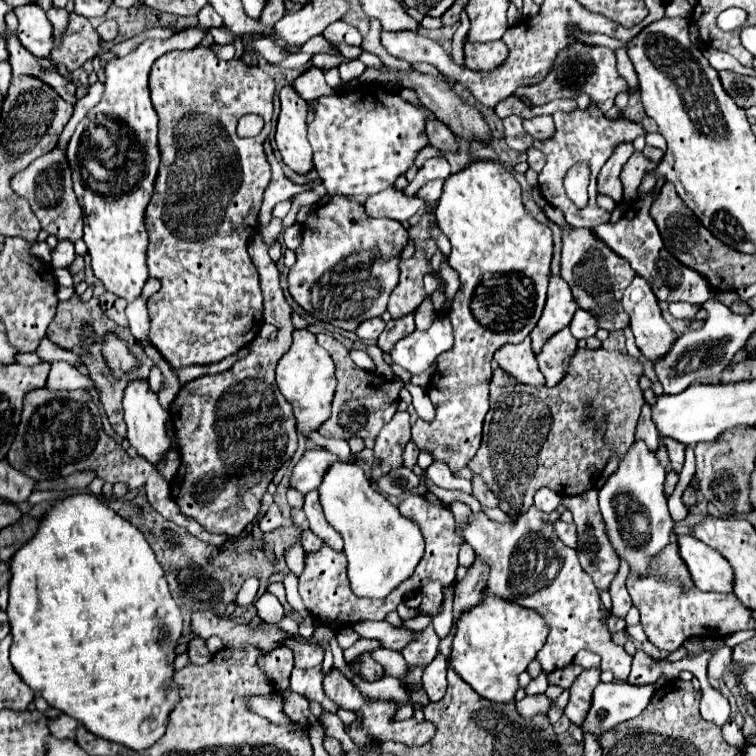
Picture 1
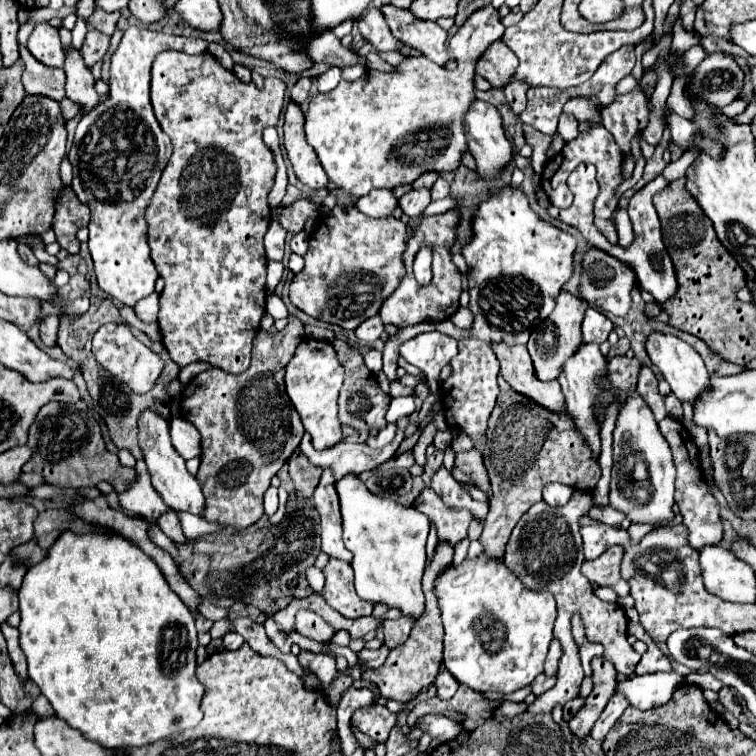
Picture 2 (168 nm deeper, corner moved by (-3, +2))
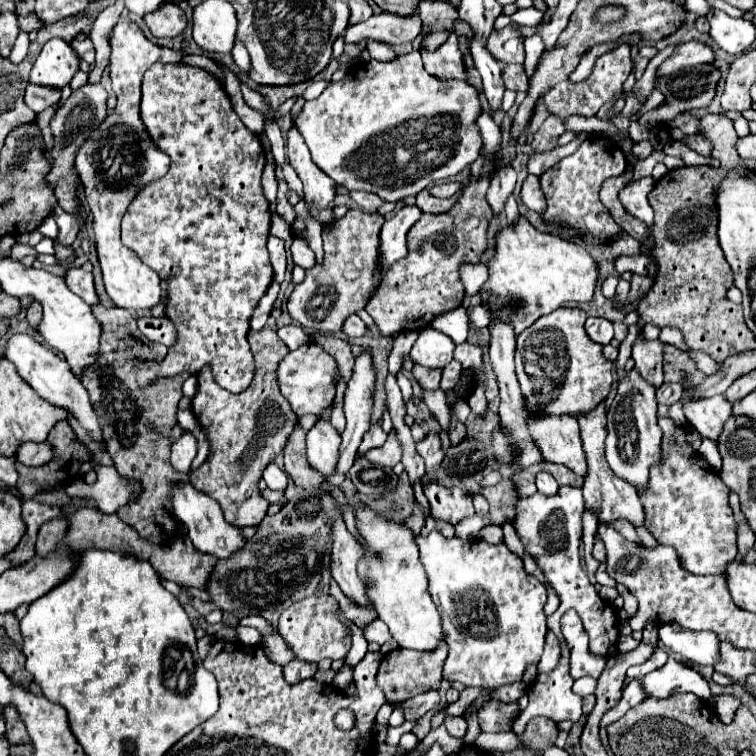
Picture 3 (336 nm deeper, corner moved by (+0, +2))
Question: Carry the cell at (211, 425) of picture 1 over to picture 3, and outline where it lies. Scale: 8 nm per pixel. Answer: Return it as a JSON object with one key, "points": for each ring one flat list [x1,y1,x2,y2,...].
{"points":[[267,327,259,331,250,330,247,339,255,356,255,376,249,388,239,394,231,394,217,386,211,369,205,366,197,374,197,394,191,404,191,410,211,444,211,454,195,472,189,474,189,480,197,490,219,502,225,520,233,526,259,526,265,518,269,502,261,496,257,484,265,466,271,464,287,446,297,422,297,416,277,386,277,364,287,356,287,344,277,336,277,332]]}

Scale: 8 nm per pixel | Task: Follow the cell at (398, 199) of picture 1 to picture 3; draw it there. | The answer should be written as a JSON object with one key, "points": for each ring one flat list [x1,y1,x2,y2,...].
{"points":[[349,192,349,196,365,212,377,212,377,208,383,206,383,200,377,194,369,194,369,192]]}

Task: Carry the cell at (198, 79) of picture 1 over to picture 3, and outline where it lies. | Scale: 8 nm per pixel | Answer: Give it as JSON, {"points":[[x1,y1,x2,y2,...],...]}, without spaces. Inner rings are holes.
{"points":[[157,62,153,64,145,76,143,76,143,98,141,98,141,118,145,122,145,128,149,130,151,138,157,140,157,146,161,150,165,150,171,156,171,168,165,174,165,178,151,182,149,186,145,186,137,198,131,202,127,214,123,216,123,224,121,224,121,238,123,244,127,248,131,248,133,252,139,254,139,258,151,266,153,270,173,270,173,288,167,288,167,298,173,292,173,314,165,314,173,326,177,328,177,342,173,346,169,346,167,356,161,360,161,363,141,362,139,358,133,360,133,372,137,378,139,386,149,386,155,378,171,378,175,374,181,372,199,372,203,366,211,366,213,376,217,380,217,384,229,392,241,392,249,386,251,378,253,378,253,354,249,350,249,342,247,342,247,332,249,332,249,322,251,322,251,314,255,310,255,306,259,304,261,296,265,294,267,286,271,284,273,278,273,268,269,264,269,254,265,248,267,242,267,234,269,234,269,222,271,222,271,212,269,212,269,202,263,194,261,188,261,172,265,166,265,154,263,154,263,146,257,134,253,134,249,128,245,128,245,124,241,124,239,116,235,114,235,110,231,108,231,100,223,88,221,82,217,82,217,78,213,74,209,74,207,70,199,68,199,66,189,66,189,64,163,64],[141,370,151,370,151,378,145,378,145,374,141,374]]}

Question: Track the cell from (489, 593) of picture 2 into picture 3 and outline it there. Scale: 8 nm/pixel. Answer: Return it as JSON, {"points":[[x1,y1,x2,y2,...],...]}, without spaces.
{"points":[[431,532,427,538,417,536,419,560,427,572,428,591,435,606,449,624,449,660,443,664,443,678,459,682,463,686,499,688,523,680,529,666,537,666,543,656,545,644,545,602,547,588,531,574,525,572,523,560,513,554,505,544,487,544,483,540,459,540,443,538,439,532]]}

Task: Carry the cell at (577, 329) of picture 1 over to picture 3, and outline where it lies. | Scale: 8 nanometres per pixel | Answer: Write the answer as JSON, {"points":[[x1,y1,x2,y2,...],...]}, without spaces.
{"points":[[587,318,585,330,587,330,589,338,601,346,609,344,613,338,613,324,605,318]]}

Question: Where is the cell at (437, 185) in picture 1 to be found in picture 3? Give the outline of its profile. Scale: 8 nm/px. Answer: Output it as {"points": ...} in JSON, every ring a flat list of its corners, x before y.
{"points":[[443,182,443,184,433,184,431,186,431,194,437,198,449,198,453,196,457,190,461,188,461,182]]}

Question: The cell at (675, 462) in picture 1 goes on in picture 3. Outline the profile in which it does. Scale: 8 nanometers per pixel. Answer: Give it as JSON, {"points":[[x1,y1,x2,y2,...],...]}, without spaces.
{"points":[[659,418,663,430,663,466,655,466,649,474,649,486,641,494,645,508,645,526,659,544,669,544,677,550,683,566,693,574,721,574,725,564,737,556,737,522,729,506,729,488,721,482,719,474,709,468,705,458,697,454,685,440,685,428,677,426,671,418]]}

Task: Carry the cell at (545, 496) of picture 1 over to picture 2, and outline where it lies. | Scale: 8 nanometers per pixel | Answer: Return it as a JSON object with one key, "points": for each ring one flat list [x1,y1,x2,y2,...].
{"points":[[558,482,544,486,544,502,548,502,550,506,562,506,570,500,570,496,572,496,570,486,564,486]]}

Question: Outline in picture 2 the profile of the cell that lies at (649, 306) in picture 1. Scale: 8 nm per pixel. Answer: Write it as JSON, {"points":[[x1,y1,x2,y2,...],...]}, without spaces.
{"points":[[650,334,648,342,646,342,646,350,648,356,652,360,652,364,658,366,658,370,664,374,664,378,670,382,672,392,678,396,680,402,694,402,696,394,700,394,700,390,704,390,704,386,708,386,708,370,700,358,700,354,686,342,670,336,670,334]]}

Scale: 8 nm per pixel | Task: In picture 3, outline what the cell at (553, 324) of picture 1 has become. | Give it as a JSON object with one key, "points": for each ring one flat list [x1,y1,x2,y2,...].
{"points":[[557,308,555,312,541,316,533,326,525,328,517,338,515,350,515,372,521,384,521,392,527,400,529,410,547,410,547,414,585,414,593,410,593,406,607,398,613,376,613,362,607,360,601,352,603,346,589,340,585,334,585,318,587,314,581,308]]}

